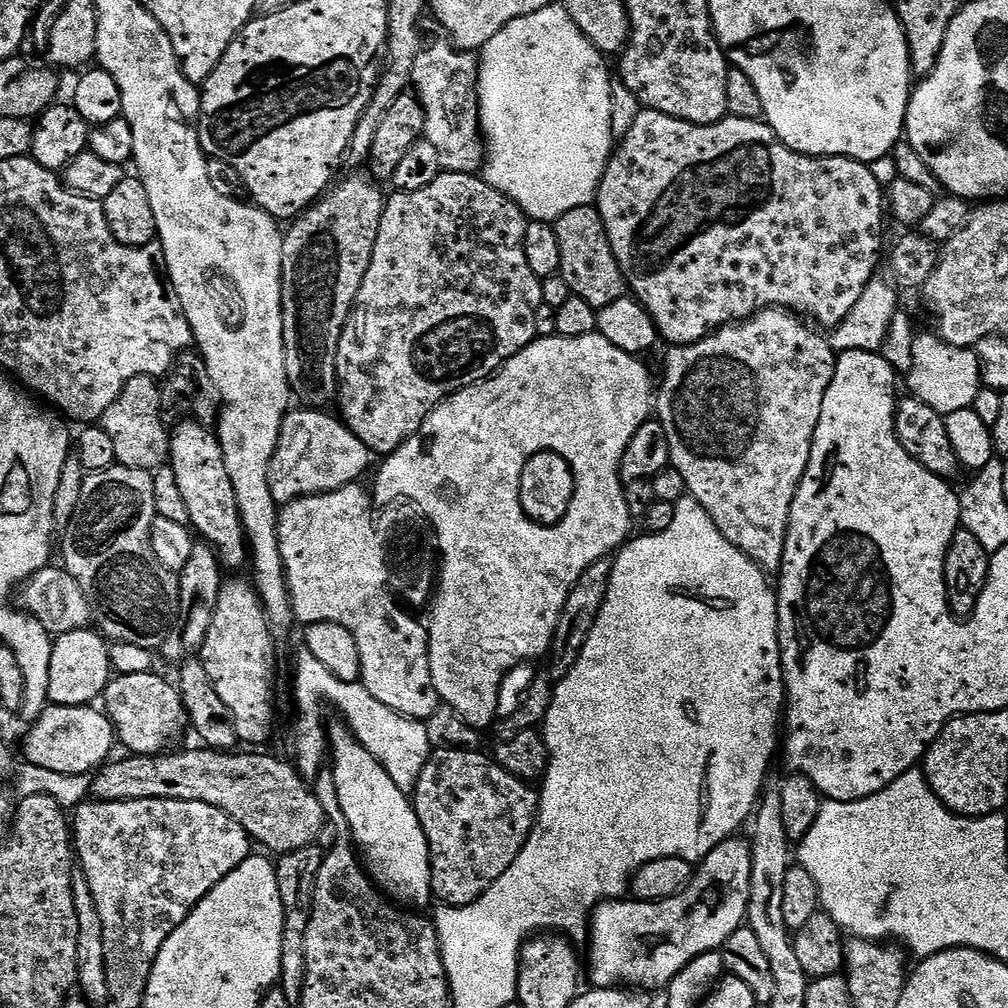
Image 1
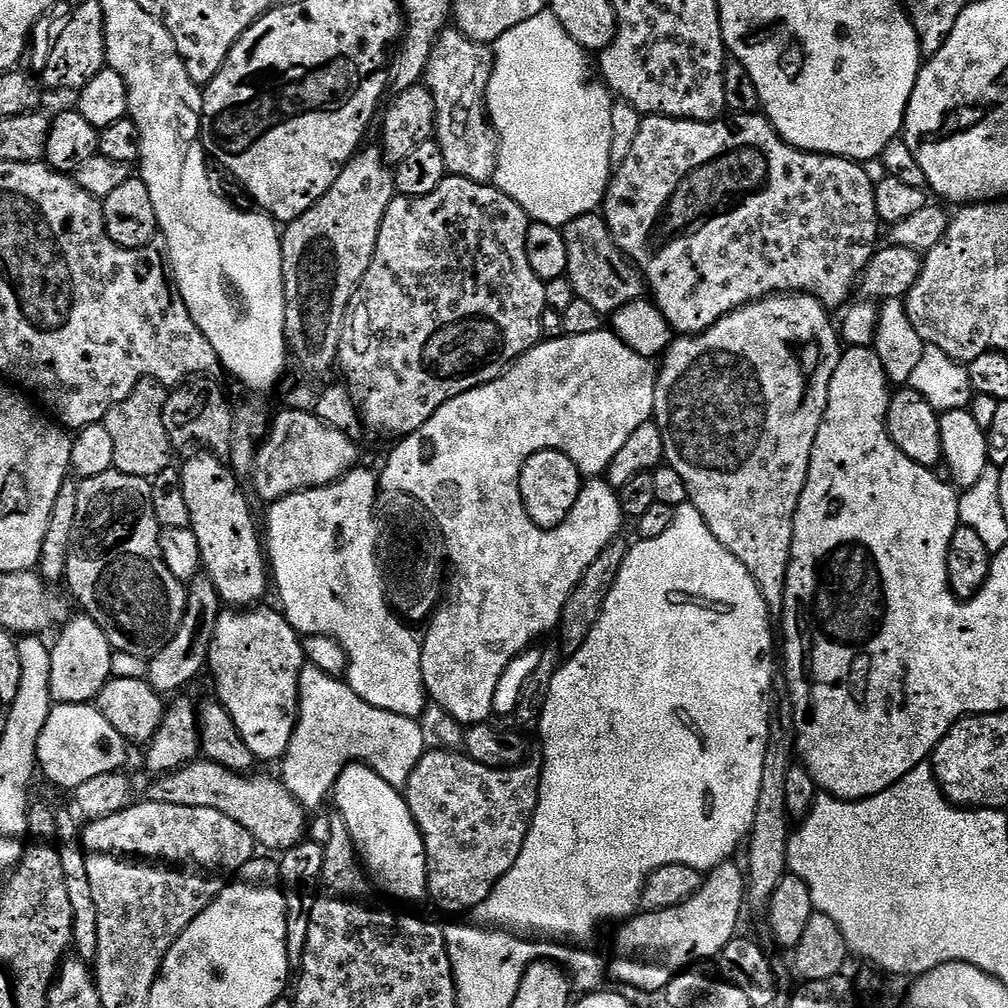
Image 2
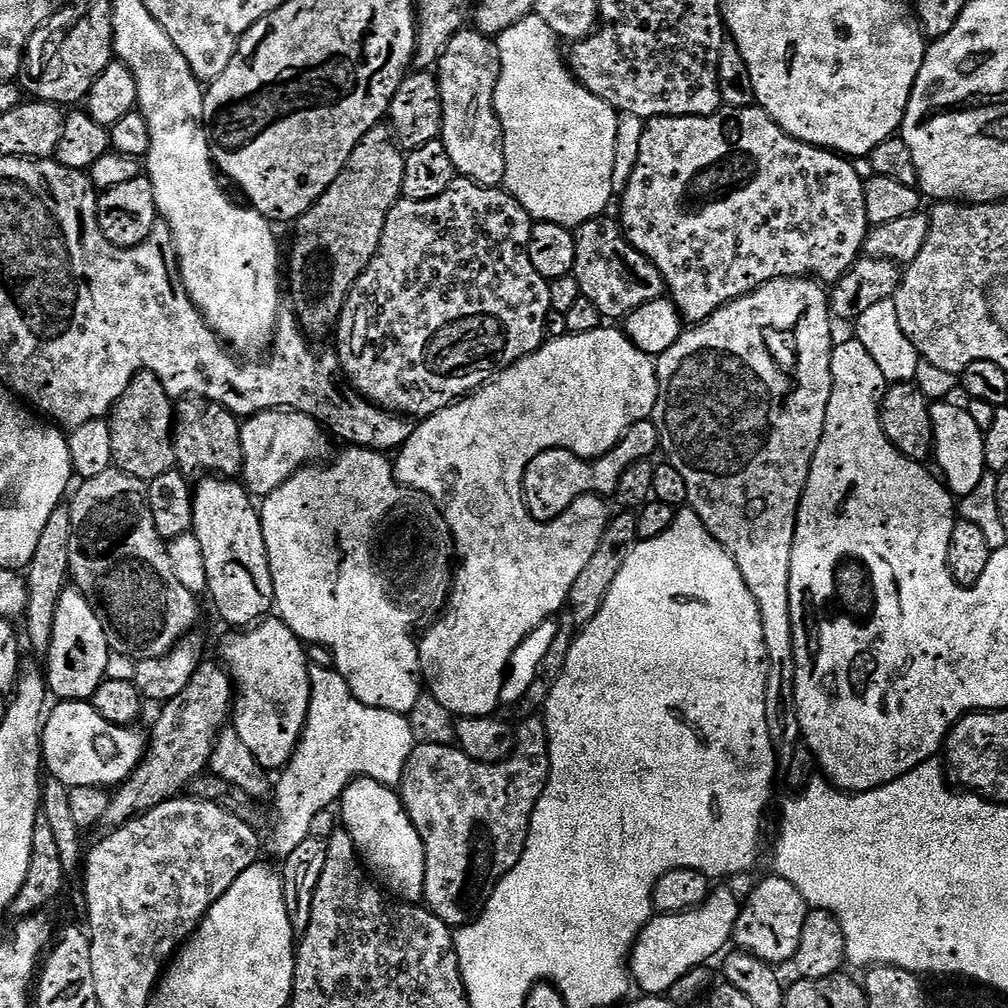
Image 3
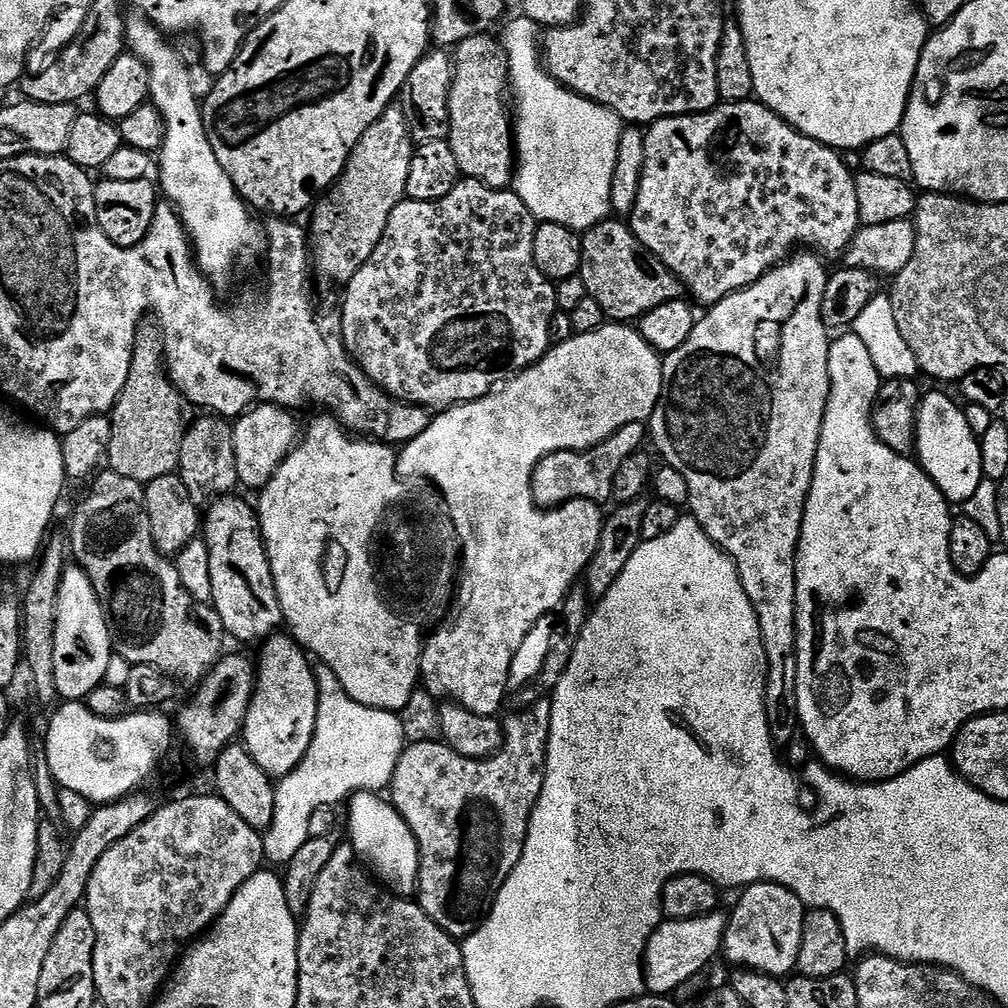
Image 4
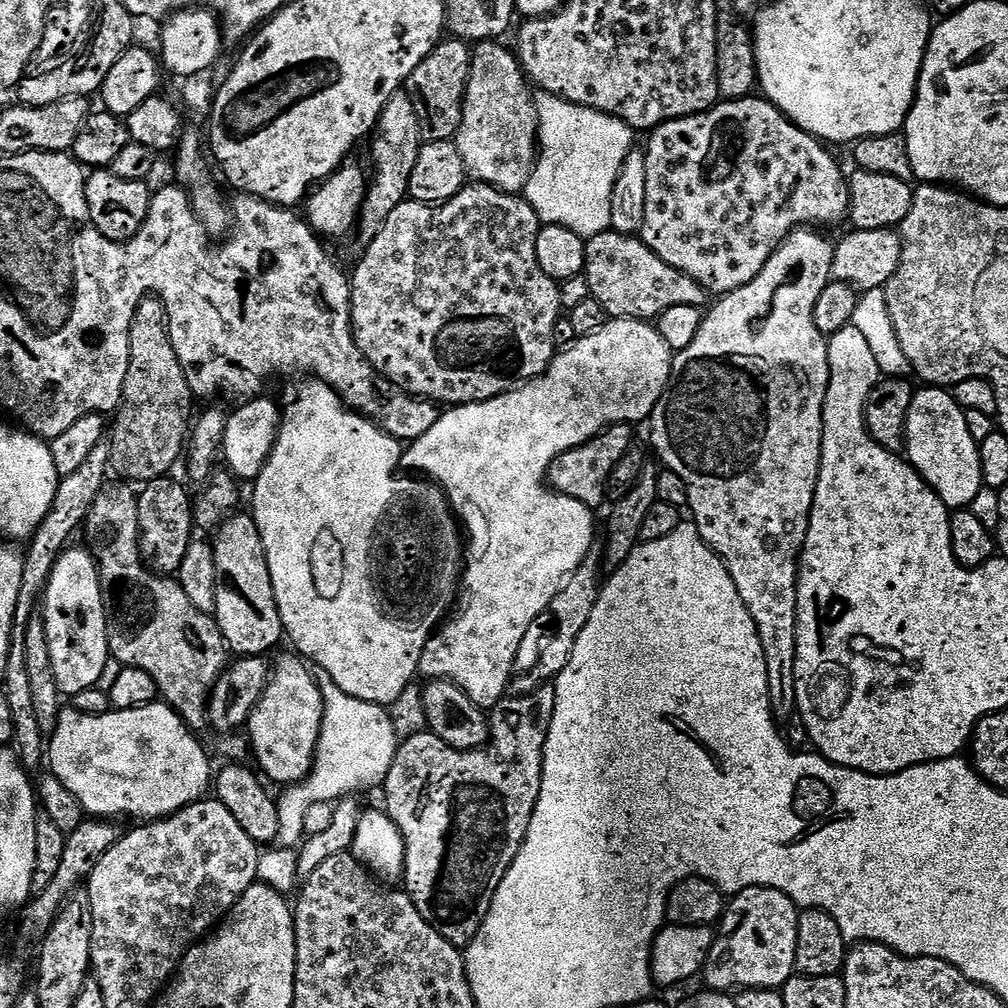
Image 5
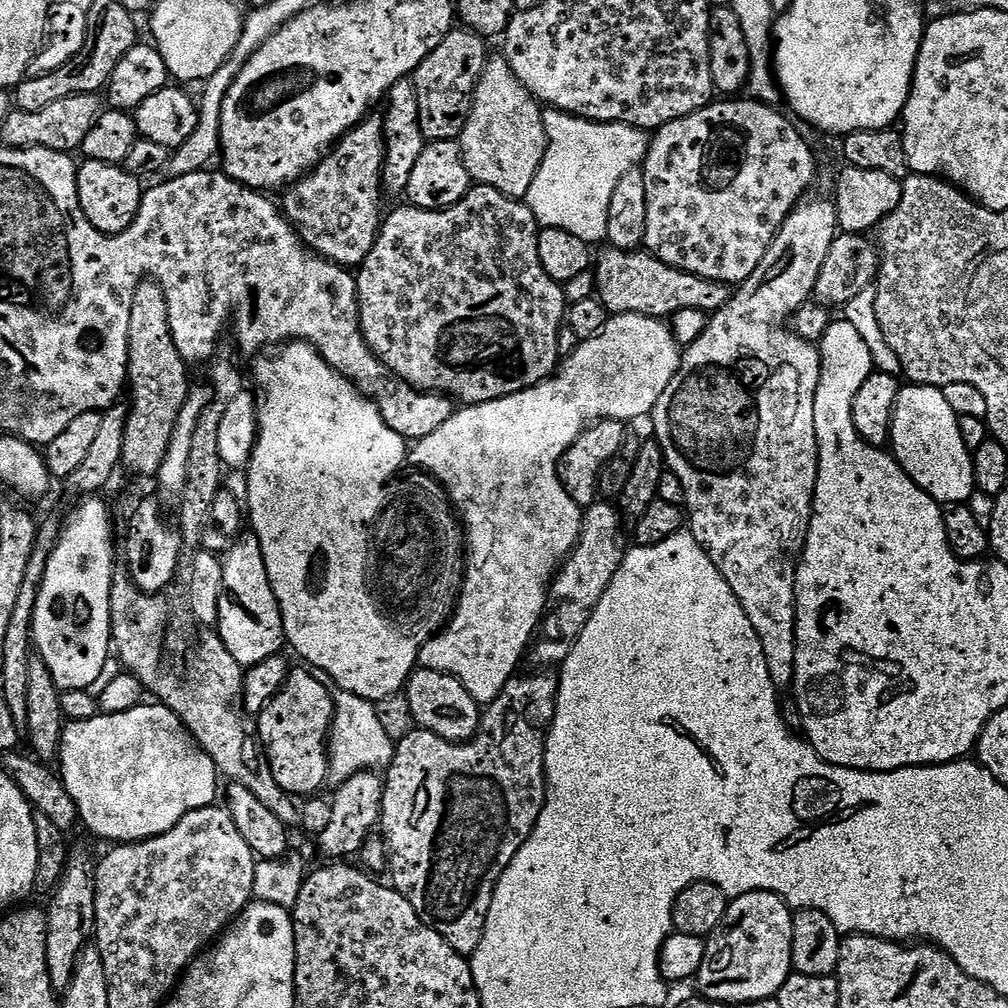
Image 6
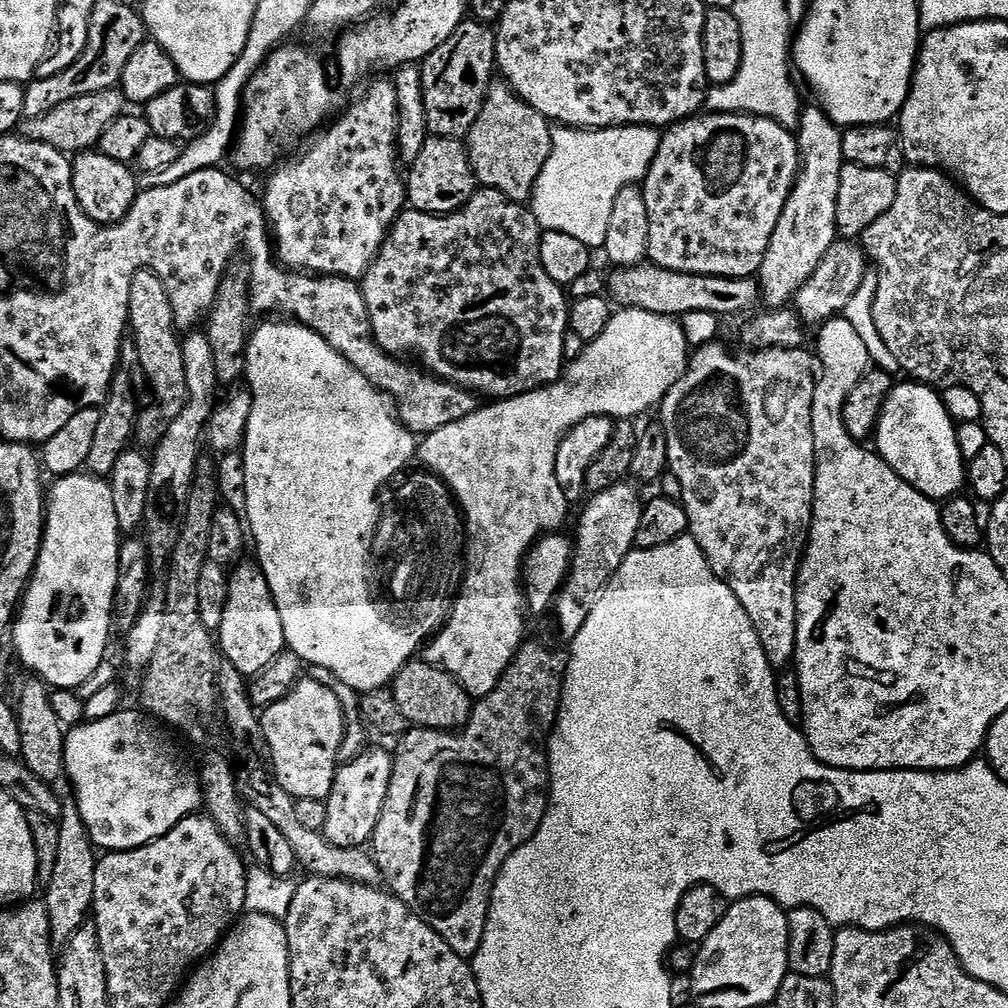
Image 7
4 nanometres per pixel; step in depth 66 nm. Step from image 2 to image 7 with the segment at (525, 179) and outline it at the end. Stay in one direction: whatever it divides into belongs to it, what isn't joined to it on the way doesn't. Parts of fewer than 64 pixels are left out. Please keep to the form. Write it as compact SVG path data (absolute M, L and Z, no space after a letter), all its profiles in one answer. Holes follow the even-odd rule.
M629 126L626 128L566 128L553 127L552 149L546 166L538 178L532 192L530 207L534 218L544 232L570 234L578 242L586 242L593 250L603 249L606 242L606 229L610 227L610 214L614 211L614 202L625 188L639 185L656 157L660 145L661 133L647 126Z

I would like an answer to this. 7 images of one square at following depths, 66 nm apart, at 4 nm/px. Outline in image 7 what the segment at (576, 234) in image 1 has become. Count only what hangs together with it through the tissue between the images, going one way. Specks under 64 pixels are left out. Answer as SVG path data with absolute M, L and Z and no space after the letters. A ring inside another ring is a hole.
M651 262L635 264L629 268L616 268L613 276L606 280L606 292L613 305L621 309L646 310L650 314L662 314L679 318L690 314L690 310L706 310L721 318L736 316L739 312L751 313L756 300L761 299L759 283L753 277L726 278L706 274L686 274L666 270Z

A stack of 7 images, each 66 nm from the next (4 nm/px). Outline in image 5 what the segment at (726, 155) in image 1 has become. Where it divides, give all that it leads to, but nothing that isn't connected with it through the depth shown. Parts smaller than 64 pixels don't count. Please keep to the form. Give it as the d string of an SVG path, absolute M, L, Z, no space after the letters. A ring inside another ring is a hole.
M755 95L747 96L744 100L724 100L717 103L709 112L699 112L693 116L683 116L677 120L668 120L651 129L652 136L646 143L646 218L642 222L642 230L638 233L639 239L662 262L674 266L674 270L682 270L682 274L690 274L694 282L698 282L710 294L723 294L733 292L746 282L754 282L758 274L762 274L762 266L770 262L774 250L784 241L790 233L797 231L801 226L820 226L816 224L840 224L848 220L848 180L846 172L840 169L840 164L827 152L821 141L809 132L803 132L793 124L783 112L775 108L767 98L756 100Z

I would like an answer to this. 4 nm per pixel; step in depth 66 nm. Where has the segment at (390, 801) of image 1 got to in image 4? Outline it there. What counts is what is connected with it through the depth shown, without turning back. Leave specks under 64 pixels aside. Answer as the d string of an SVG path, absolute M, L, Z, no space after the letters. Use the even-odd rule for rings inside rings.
M364 791L356 793L347 801L347 839L356 852L359 863L367 866L371 875L387 891L401 898L412 898L417 895L419 883L417 842L402 814L398 814L395 806L382 797L384 796L375 791Z

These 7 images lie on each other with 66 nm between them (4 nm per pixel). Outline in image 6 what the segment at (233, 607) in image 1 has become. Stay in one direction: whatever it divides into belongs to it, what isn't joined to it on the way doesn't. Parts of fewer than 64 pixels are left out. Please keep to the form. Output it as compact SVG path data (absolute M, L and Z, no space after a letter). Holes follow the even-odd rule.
M293 667L288 673L286 682L281 686L280 693L265 704L258 717L258 743L263 755L274 774L274 782L282 786L282 790L293 798L308 798L328 780L328 742L332 726L333 704L329 686L320 685L308 673L308 668Z

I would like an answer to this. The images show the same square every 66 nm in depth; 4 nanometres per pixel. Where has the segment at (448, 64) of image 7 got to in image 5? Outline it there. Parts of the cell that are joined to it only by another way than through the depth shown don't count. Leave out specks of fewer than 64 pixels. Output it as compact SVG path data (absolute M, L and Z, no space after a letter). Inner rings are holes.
M455 38L441 39L431 54L410 74L406 91L418 114L420 135L425 141L452 140L462 122L464 91L472 65L472 48Z

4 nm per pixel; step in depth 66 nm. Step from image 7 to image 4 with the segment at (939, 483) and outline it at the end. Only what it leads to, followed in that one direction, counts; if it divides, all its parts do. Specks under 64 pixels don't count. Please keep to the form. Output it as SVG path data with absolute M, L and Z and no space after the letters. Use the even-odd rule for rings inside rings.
M925 391L920 397L920 409L916 412L915 459L931 478L938 490L953 505L963 506L973 497L979 484L984 481L980 441L966 422L963 407L955 404L944 392Z

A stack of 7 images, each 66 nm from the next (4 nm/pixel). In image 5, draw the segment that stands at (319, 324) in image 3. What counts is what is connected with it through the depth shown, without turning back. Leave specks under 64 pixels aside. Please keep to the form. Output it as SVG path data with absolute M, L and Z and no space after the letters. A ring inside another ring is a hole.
M401 90L395 92L390 98L390 102L386 102L386 106L382 110L382 114L378 118L375 128L370 133L371 140L372 172L370 168L368 192L364 196L364 206L360 209L360 219L358 221L358 236L360 232L361 241L364 242L374 239L378 234L378 230L382 230L386 218L390 218L393 210L408 199L410 173L414 171L414 162L418 162L422 137L420 135L420 127L418 126L418 114L414 114L414 102L410 102L407 91Z

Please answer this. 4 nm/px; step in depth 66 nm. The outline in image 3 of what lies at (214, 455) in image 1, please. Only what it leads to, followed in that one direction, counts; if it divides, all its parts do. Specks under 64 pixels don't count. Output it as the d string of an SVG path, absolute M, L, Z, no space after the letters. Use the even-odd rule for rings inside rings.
M215 474L195 485L192 501L194 522L191 532L198 538L206 557L207 595L212 596L217 614L226 623L233 624L231 627L236 630L259 624L273 611L276 595L257 501L243 483Z

